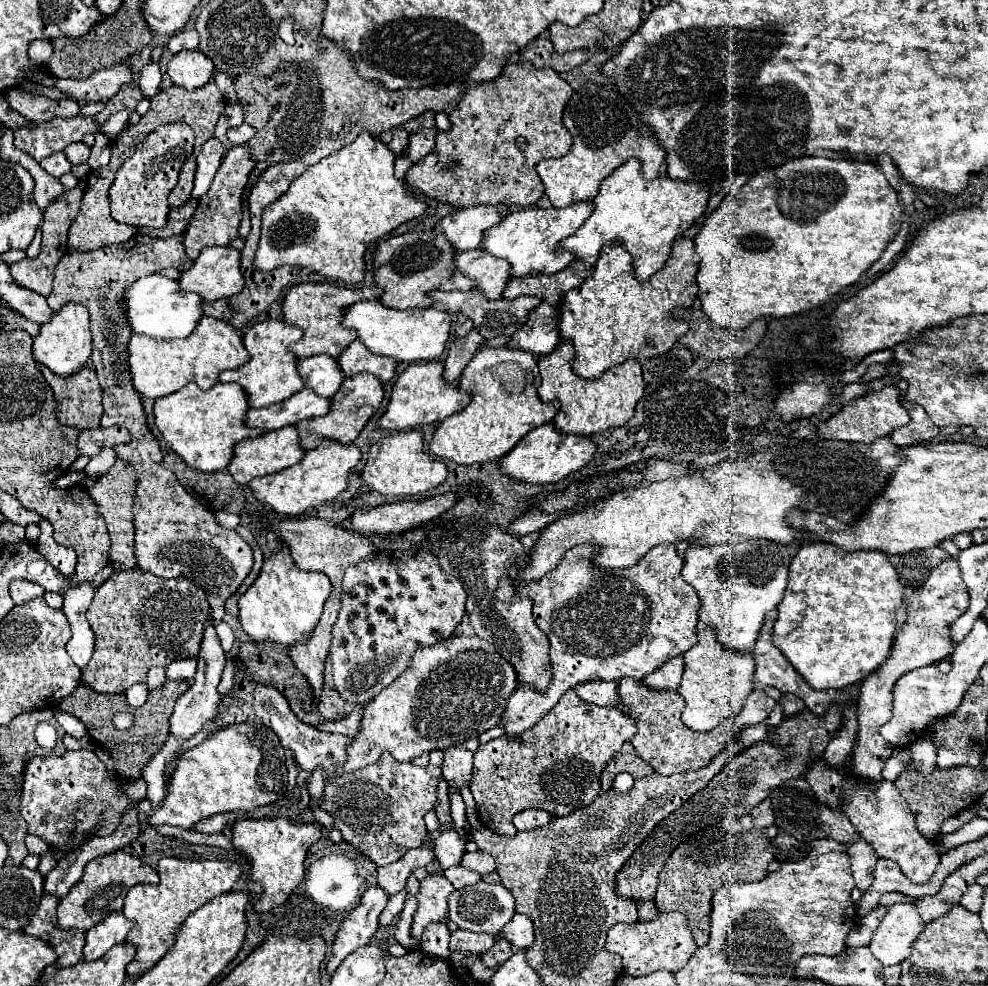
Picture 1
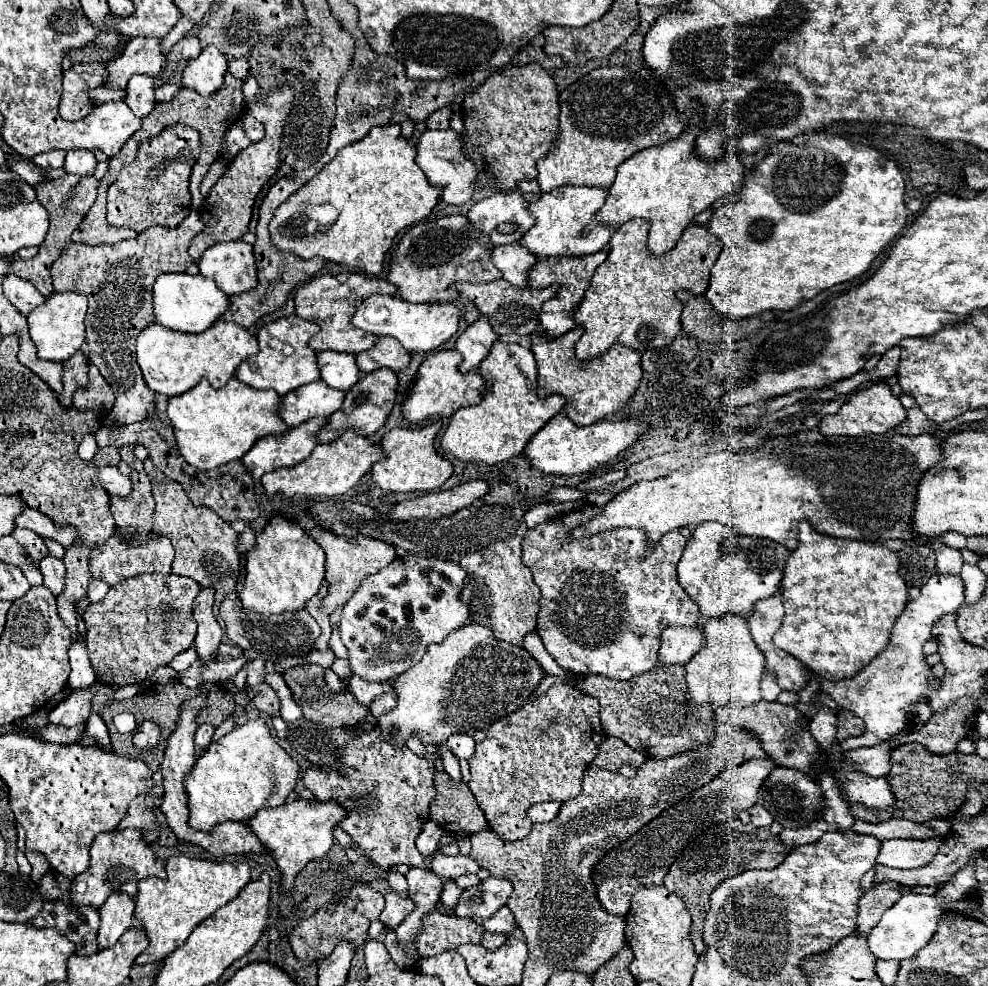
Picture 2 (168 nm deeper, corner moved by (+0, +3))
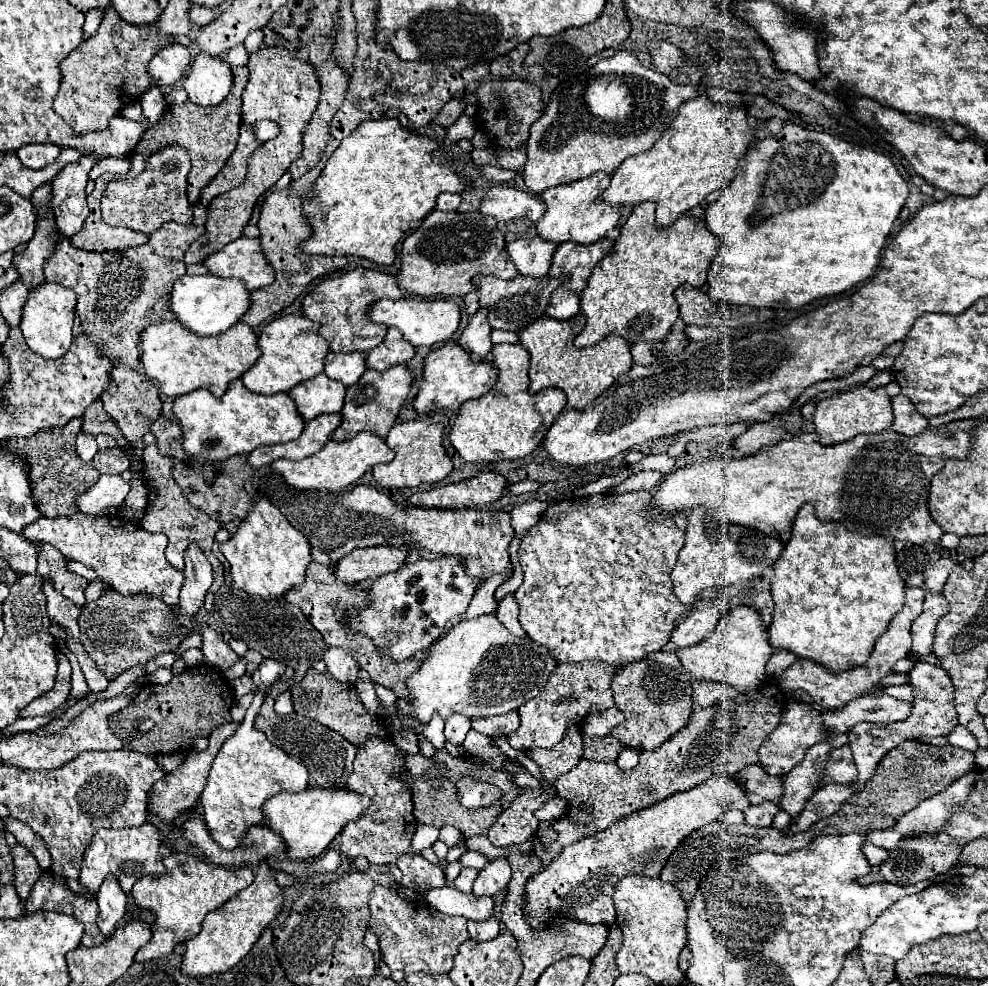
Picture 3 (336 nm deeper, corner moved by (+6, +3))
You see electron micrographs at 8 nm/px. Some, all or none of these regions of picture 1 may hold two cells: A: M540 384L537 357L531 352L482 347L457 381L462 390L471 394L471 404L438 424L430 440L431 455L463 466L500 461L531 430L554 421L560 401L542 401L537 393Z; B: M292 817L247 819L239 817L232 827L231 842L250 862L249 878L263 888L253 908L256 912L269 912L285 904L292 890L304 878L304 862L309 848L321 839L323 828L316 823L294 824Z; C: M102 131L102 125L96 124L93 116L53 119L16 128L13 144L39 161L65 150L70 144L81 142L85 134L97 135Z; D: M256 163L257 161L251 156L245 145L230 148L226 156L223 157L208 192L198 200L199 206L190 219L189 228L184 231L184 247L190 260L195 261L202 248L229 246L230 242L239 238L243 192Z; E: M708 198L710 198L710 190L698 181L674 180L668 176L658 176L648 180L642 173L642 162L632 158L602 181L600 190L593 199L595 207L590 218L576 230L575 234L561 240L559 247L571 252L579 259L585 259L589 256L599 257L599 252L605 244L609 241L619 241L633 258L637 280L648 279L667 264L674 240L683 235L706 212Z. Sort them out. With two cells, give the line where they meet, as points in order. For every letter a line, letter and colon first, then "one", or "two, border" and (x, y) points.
A: one
B: one
C: one
D: one
E: one

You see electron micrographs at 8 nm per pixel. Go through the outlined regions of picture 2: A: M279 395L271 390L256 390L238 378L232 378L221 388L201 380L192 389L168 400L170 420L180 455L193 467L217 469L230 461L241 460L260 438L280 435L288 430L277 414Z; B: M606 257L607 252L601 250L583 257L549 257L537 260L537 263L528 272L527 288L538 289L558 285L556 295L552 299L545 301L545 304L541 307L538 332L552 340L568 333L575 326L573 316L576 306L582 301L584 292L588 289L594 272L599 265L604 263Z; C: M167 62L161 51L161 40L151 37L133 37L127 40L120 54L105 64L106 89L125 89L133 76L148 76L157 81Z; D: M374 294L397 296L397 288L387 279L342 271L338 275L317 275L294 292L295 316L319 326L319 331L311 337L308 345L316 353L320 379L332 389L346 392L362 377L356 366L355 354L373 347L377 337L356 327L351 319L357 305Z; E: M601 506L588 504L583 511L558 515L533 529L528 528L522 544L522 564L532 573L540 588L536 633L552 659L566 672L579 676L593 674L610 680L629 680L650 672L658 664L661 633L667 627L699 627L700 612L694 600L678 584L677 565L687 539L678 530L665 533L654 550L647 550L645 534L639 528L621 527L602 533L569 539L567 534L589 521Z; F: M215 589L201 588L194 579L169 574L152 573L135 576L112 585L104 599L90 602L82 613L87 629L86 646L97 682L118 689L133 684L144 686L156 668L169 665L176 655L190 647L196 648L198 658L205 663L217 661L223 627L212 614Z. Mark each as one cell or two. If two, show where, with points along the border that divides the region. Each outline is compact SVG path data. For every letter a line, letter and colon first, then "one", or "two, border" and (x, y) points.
A: one
B: one
C: one
D: two, border (316, 353), (320, 350), (334, 350), (354, 354)
E: one
F: two, border (201, 588), (194, 598), (191, 610), (196, 625), (193, 645)

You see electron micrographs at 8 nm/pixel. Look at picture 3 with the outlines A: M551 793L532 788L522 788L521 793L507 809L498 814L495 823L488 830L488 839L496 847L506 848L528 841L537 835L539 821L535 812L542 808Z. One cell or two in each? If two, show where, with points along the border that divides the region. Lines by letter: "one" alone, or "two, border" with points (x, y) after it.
A: one

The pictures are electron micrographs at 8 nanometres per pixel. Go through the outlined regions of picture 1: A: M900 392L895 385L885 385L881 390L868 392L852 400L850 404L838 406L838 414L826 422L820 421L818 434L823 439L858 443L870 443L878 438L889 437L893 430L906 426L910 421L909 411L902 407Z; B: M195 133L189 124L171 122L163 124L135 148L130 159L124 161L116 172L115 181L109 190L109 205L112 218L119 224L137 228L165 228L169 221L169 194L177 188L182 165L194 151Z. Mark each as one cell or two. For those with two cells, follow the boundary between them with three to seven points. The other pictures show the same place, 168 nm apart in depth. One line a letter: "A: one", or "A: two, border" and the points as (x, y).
A: one
B: one

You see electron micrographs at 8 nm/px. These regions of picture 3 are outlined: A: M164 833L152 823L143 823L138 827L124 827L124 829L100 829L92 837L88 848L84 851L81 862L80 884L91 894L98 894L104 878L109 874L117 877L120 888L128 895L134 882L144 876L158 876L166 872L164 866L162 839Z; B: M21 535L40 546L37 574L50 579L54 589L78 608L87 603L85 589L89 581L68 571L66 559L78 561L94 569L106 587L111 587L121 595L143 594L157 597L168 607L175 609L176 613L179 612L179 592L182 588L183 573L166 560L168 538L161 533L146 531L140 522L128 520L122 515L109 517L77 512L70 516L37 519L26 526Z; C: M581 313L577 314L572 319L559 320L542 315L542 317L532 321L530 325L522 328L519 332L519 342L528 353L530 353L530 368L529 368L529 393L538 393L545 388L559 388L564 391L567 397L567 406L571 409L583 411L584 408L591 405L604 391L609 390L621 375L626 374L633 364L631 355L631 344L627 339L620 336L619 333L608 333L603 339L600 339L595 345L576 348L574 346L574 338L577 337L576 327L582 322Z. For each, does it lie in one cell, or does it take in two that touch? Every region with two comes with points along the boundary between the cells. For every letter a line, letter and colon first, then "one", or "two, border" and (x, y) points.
A: one
B: two, border (36, 543), (43, 541), (51, 544), (66, 558)
C: one

